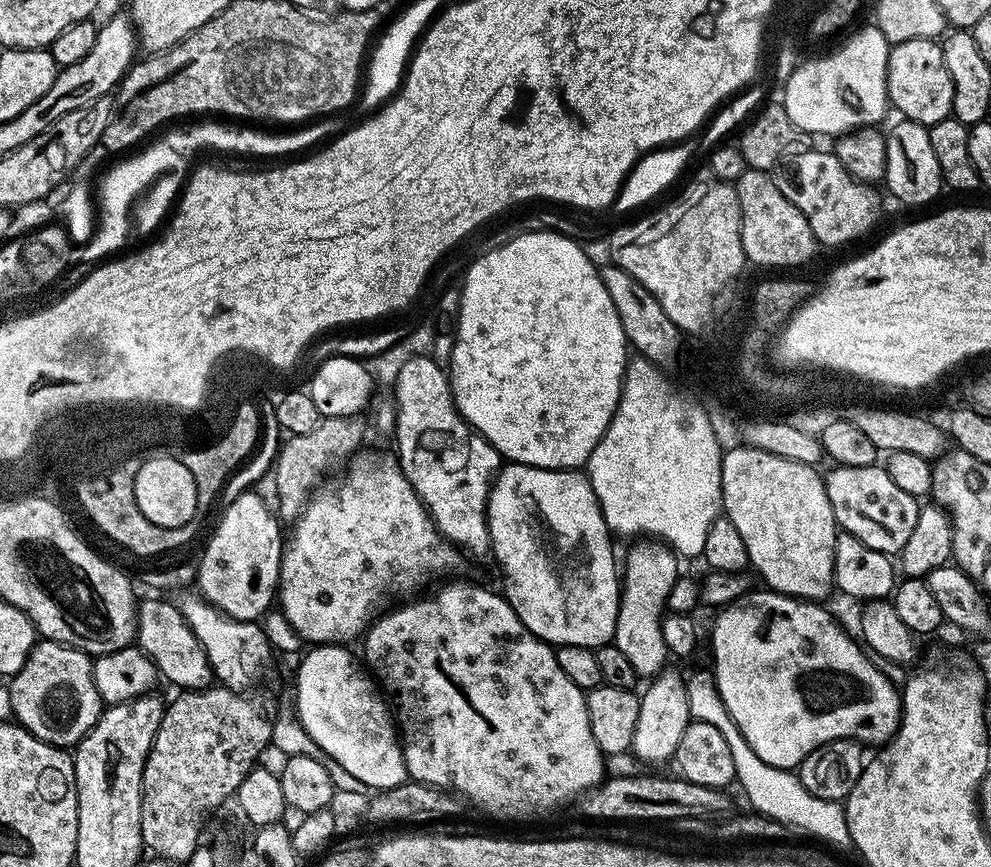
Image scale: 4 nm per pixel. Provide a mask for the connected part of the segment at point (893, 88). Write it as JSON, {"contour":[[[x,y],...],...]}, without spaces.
{"contour":[[[935,39],[911,40],[891,45],[888,49],[888,103],[906,120],[931,126],[952,116],[954,82],[946,70],[946,58],[942,58],[940,44]]]}

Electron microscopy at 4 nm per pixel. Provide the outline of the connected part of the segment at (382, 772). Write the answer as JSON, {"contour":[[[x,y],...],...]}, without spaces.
{"contour":[[[321,644],[305,654],[304,661],[296,672],[294,697],[297,718],[317,746],[334,762],[338,762],[347,773],[354,774],[360,782],[364,782],[369,790],[393,788],[409,779],[398,725],[381,689],[358,659],[357,653],[355,656],[344,648],[347,647],[340,644]]]}

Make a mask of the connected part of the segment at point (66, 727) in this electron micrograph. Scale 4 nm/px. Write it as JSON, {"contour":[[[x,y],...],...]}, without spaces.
{"contour":[[[41,639],[32,647],[19,673],[11,677],[8,700],[20,727],[42,742],[56,748],[71,749],[100,721],[102,701],[94,686],[93,657],[87,652]]]}

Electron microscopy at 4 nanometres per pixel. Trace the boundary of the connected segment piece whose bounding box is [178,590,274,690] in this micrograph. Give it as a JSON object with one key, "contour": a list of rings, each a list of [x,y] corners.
{"contour":[[[192,590],[184,592],[185,596],[178,600],[178,607],[182,618],[186,618],[190,630],[194,630],[198,642],[206,650],[206,658],[210,662],[215,679],[223,687],[248,690],[246,688],[251,684],[259,682],[260,676],[267,674],[274,656],[274,649],[269,644],[263,627],[250,620],[229,620],[203,596],[190,591]]]}

